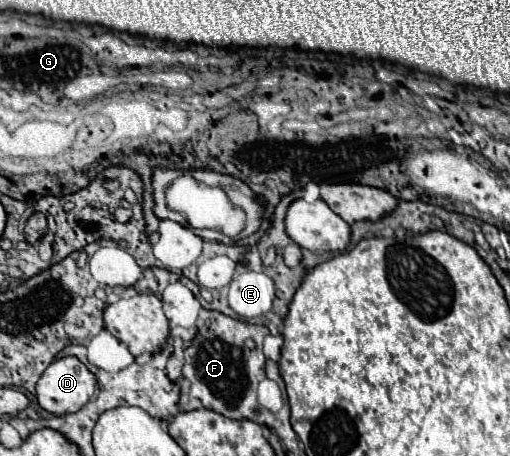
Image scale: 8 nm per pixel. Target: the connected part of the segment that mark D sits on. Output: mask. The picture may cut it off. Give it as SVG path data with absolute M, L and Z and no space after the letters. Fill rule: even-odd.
M55 360L37 382L39 406L55 416L81 410L95 394L95 376L77 360Z

